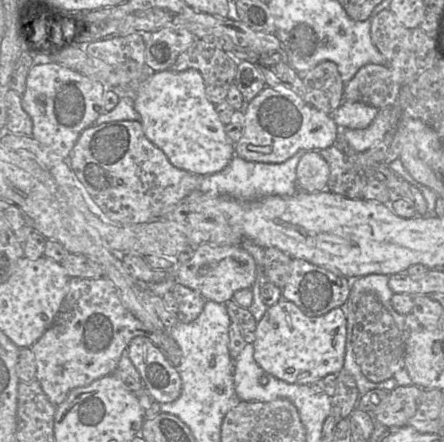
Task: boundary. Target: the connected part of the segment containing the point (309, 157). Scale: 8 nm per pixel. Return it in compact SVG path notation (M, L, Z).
M317 150L306 151L296 168L298 190L308 193L326 190L329 174L328 163L320 152Z

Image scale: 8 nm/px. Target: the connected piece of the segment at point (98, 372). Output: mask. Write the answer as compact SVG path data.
M70 278L66 296L54 322L30 347L35 356L36 381L49 401L58 406L75 388L87 386L102 377L112 375L118 368L121 355L131 340L138 336L147 337L162 350L163 332L154 327L147 327L133 316L122 304L114 284L108 278Z

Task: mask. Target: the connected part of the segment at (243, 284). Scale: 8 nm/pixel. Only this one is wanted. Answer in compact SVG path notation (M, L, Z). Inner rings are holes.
M201 244L192 257L175 267L177 282L199 293L204 299L226 304L233 294L251 288L257 275L257 264L253 257L239 246L216 246Z

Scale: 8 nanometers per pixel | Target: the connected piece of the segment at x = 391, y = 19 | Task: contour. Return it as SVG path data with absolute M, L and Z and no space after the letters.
M384 9L372 20L370 37L374 46L386 59L386 66L366 64L362 66L351 80L344 85L343 99L349 102L360 102L377 109L393 106L405 83L412 81L419 73L411 30L398 22L395 15Z

